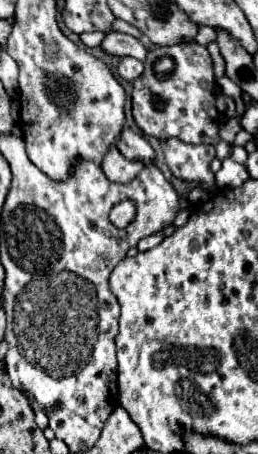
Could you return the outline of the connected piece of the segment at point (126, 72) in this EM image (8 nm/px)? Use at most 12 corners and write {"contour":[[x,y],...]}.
{"contour":[[120,58],[118,74],[134,80],[144,72],[144,62]]}

